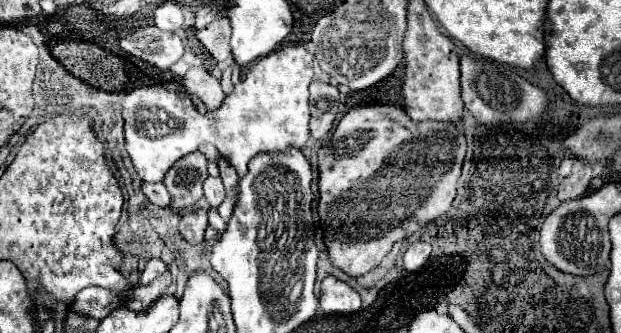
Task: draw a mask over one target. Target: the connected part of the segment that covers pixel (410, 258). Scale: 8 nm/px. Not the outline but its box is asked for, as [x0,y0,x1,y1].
[404,242,432,272]

